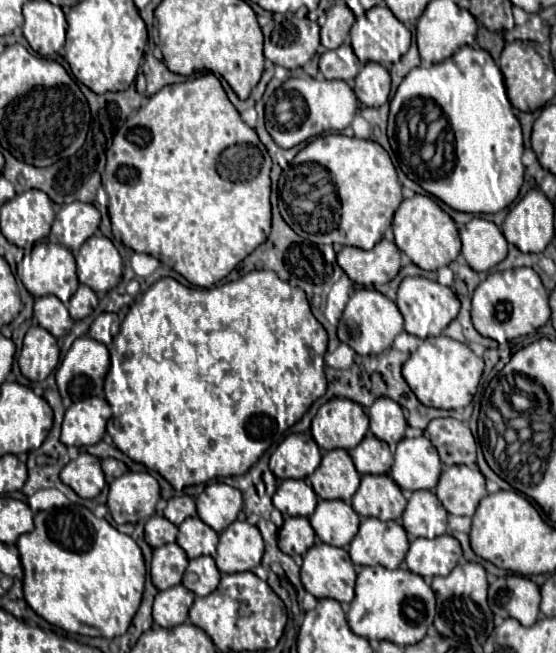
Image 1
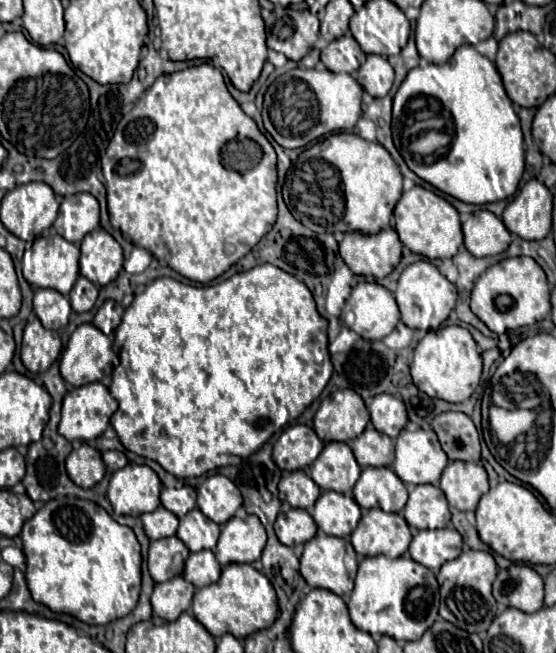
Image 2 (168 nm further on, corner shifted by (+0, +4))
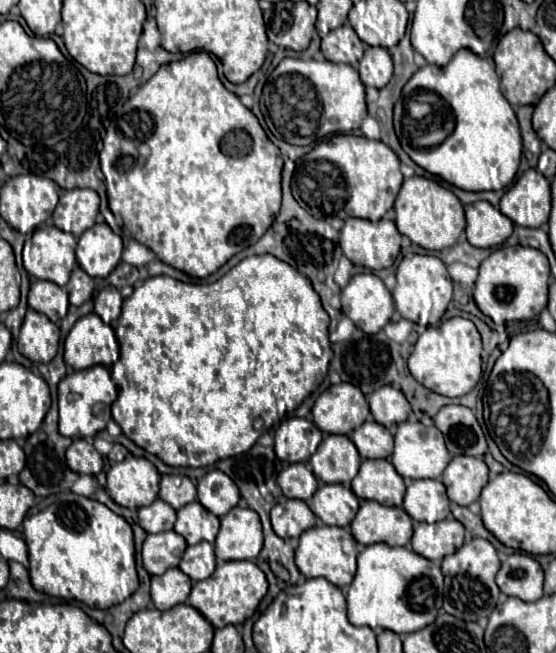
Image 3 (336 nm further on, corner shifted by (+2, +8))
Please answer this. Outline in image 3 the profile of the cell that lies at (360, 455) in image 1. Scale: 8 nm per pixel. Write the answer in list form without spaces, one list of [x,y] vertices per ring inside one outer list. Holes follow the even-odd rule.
[[[374,419],[362,423],[354,433],[352,441],[362,459],[386,459],[392,455],[394,439],[384,425],[378,425]]]

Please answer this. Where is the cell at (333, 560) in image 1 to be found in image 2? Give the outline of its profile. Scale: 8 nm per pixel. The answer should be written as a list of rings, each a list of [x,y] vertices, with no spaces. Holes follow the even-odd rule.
[[[318,531],[316,537],[306,541],[304,545],[304,553],[300,557],[300,575],[306,579],[310,587],[322,587],[336,595],[348,595],[354,587],[354,573],[352,573],[350,563],[346,561],[348,555],[356,555],[356,551],[346,539],[332,537],[332,535]]]

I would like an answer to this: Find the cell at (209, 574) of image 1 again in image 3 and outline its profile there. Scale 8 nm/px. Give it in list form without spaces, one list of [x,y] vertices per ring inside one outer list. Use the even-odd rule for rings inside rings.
[[[206,541],[192,545],[184,551],[182,561],[180,561],[180,571],[184,571],[192,581],[202,581],[208,579],[214,569],[216,569],[216,557],[214,557],[214,547]]]

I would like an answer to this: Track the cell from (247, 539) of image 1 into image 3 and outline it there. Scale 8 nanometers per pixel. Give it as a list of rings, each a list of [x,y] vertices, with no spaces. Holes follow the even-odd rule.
[[[234,507],[220,519],[214,551],[220,561],[256,559],[262,549],[260,517],[250,507]]]

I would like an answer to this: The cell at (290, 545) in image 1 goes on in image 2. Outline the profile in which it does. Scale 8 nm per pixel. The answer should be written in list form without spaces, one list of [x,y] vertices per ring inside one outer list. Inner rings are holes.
[[[290,509],[286,513],[280,513],[274,523],[274,531],[280,543],[288,547],[310,541],[316,535],[316,529],[318,527],[306,509]]]

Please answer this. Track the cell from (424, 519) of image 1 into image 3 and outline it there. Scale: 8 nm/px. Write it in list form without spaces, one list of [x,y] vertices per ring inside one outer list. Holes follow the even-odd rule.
[[[438,479],[412,481],[404,495],[404,509],[414,521],[436,523],[450,517],[450,501]]]

